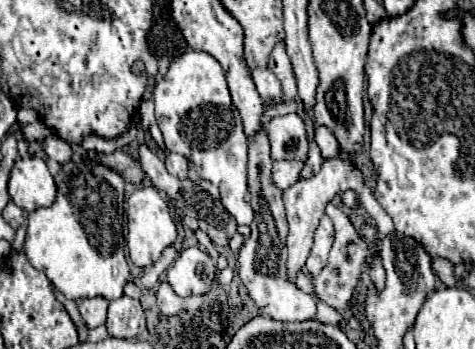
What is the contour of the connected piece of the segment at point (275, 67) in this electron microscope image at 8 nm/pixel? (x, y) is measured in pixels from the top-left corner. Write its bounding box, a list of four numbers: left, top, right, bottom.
[268,43,296,101]

